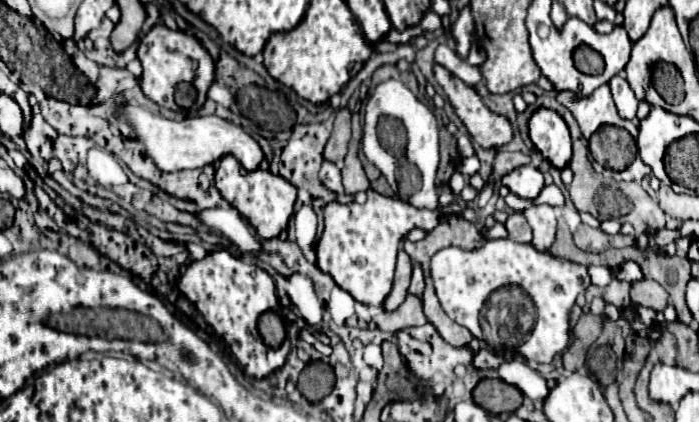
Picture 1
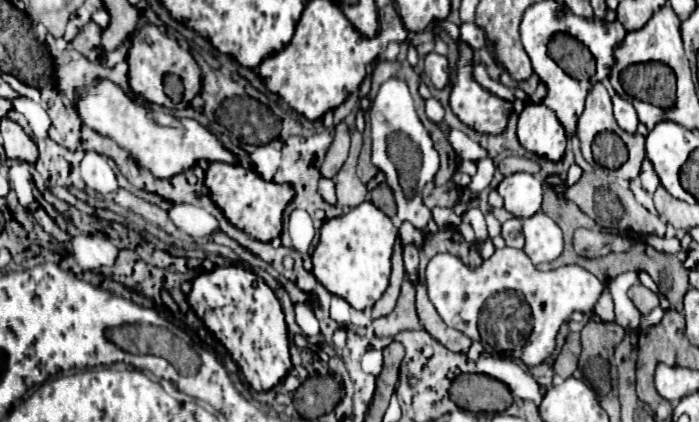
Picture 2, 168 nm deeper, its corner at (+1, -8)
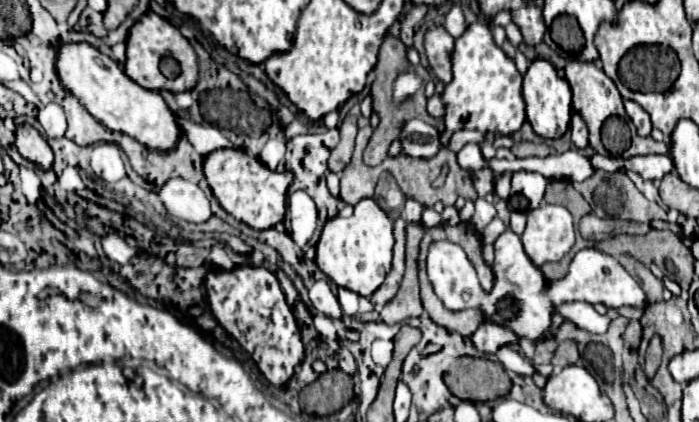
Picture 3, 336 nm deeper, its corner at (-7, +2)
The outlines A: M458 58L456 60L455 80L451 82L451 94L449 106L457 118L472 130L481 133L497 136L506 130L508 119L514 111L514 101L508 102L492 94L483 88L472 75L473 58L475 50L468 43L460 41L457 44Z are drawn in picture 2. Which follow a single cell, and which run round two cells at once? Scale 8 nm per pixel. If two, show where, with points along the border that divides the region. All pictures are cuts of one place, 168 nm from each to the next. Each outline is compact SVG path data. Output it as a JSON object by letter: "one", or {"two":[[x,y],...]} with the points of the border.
{"A":"one"}

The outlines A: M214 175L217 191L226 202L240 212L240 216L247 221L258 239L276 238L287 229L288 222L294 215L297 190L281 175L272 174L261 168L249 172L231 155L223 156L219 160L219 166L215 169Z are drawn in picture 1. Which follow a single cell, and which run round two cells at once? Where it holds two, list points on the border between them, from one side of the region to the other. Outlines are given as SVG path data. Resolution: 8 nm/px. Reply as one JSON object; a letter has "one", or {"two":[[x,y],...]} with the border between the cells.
{"A":"one"}

